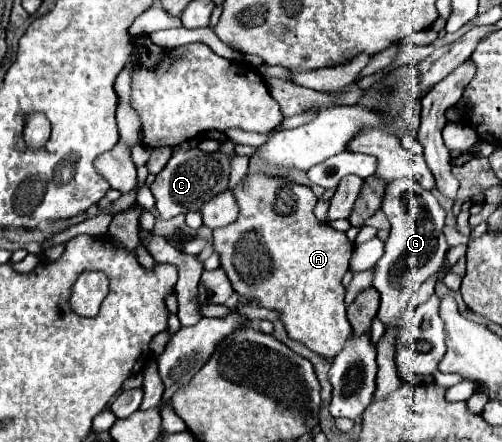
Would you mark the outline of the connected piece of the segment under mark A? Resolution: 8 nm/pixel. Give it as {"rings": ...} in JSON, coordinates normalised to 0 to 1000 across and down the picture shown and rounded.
{"rings":[[[512,391],[488,400],[464,441],[480,473],[472,500],[424,523],[424,568],[436,577],[440,609],[452,618],[464,658],[480,681],[512,686],[516,695],[552,704],[580,767],[612,781],[620,794],[651,812],[667,808],[699,758],[699,735],[691,726],[683,686],[687,649],[679,645],[679,631],[695,609],[703,550],[685,525],[667,523],[655,505],[639,505],[624,486],[631,446],[608,419],[588,419],[572,405],[548,405]]]}

